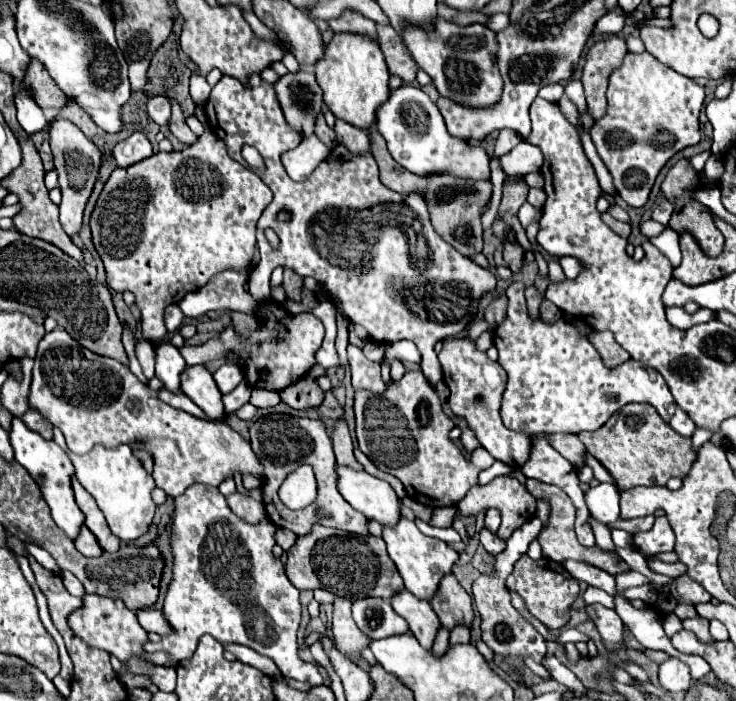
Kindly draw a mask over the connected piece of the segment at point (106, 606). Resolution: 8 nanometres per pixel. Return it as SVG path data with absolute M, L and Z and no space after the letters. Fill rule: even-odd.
M83 594L81 600L83 600L83 606L69 614L69 626L71 626L73 634L77 638L81 638L87 646L103 648L111 656L119 658L121 662L127 662L129 658L144 658L160 666L172 666L174 668L177 666L178 663L169 654L147 653L143 650L143 644L149 640L147 638L149 632L141 628L137 614L133 610L129 610L123 604L123 600L111 598L111 596L97 596L97 594Z

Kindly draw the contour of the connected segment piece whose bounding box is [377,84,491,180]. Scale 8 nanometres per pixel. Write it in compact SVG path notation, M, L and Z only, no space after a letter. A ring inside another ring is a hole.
M403 84L391 92L389 102L377 110L377 130L387 140L391 156L417 176L441 172L465 180L491 180L489 154L485 148L451 136L439 108L419 86Z

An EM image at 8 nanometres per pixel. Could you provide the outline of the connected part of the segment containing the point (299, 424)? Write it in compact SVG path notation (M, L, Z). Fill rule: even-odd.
M269 414L261 416L253 426L251 426L251 446L261 456L265 464L265 484L263 484L263 502L267 516L273 524L287 528L295 532L297 536L303 536L309 532L313 522L319 522L323 526L333 526L341 528L351 534L363 534L369 536L369 520L351 508L351 504L341 496L337 488L337 462L331 446L331 438L325 432L325 424L321 420L311 420L311 418L297 418L289 414ZM303 462L311 464L315 470L317 478L317 502L303 508L303 510L289 510L277 496L279 486L287 478L289 472L299 468Z

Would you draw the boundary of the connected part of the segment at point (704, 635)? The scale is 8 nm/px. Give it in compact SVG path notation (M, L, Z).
M697 616L697 618L693 618L693 620L683 620L683 628L695 632L699 640L713 642L713 638L709 636L709 622L707 622L705 618L701 618L701 616Z

